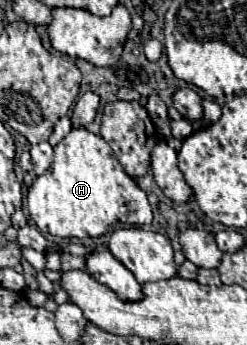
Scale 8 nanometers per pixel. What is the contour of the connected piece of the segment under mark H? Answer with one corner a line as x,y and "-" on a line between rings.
72,129
54,147
52,167
36,177
36,183
32,183
26,201
36,227
62,239
100,237
114,223
152,223
152,209
146,193
124,173
110,145
100,135
86,129

